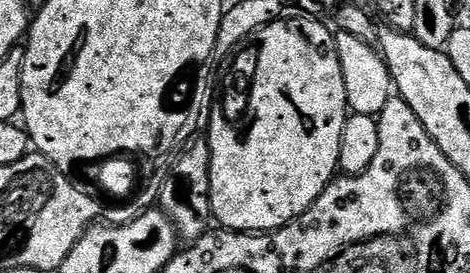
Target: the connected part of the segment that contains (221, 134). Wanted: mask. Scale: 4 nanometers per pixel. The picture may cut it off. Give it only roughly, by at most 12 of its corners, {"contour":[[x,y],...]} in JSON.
{"contour":[[314,17],[256,36],[238,135],[208,119],[210,214],[278,231],[335,178],[348,93]]}

